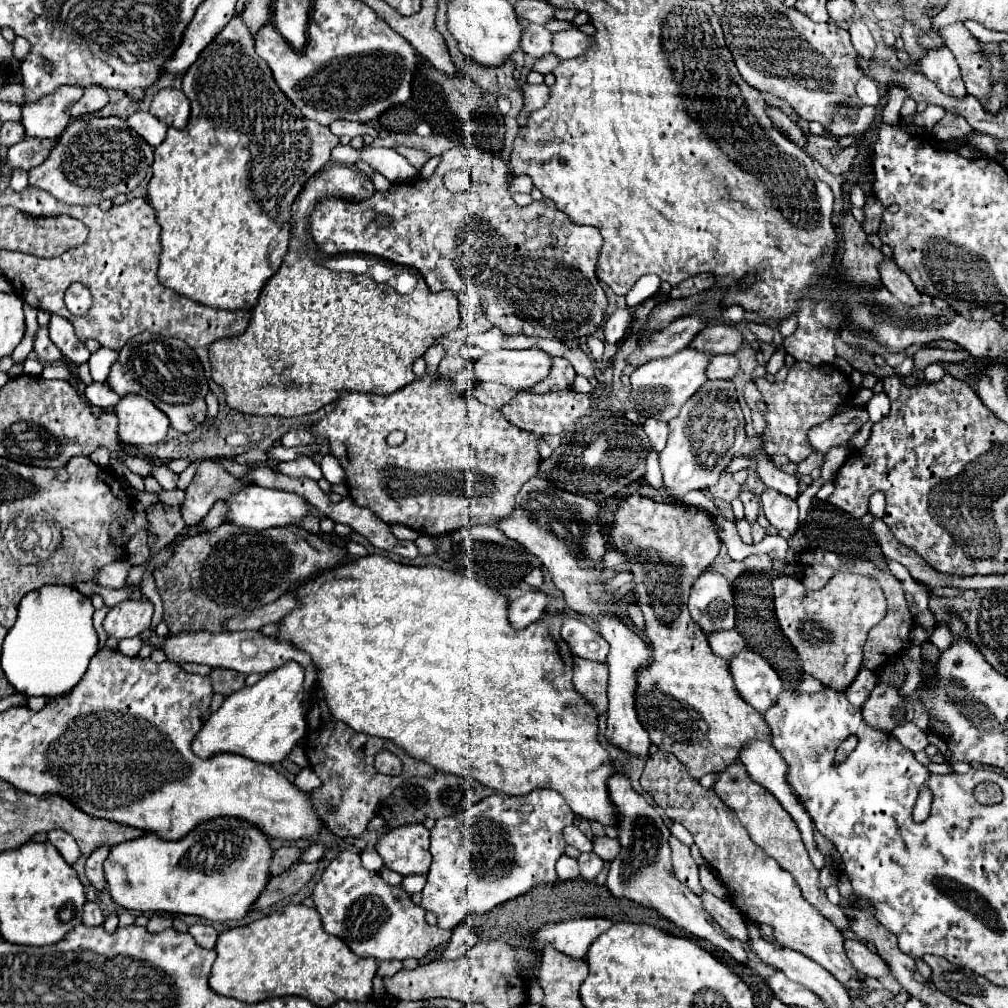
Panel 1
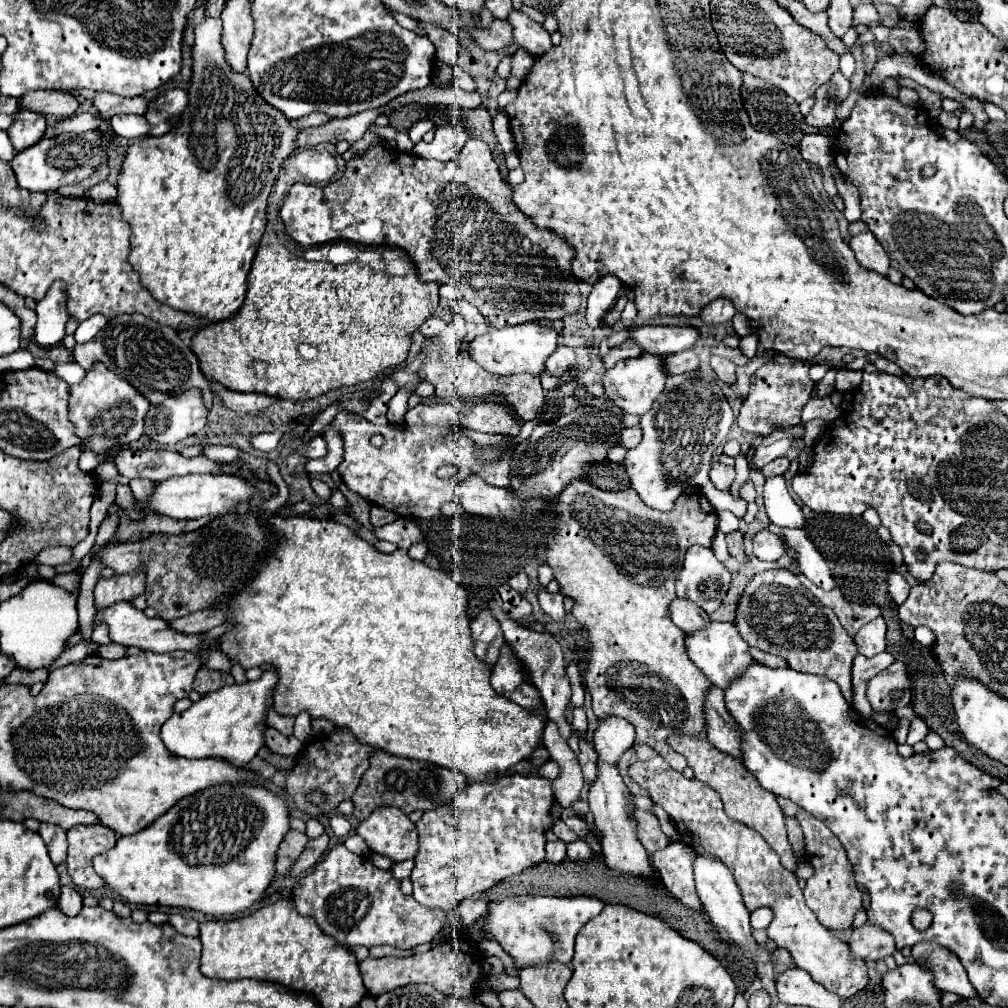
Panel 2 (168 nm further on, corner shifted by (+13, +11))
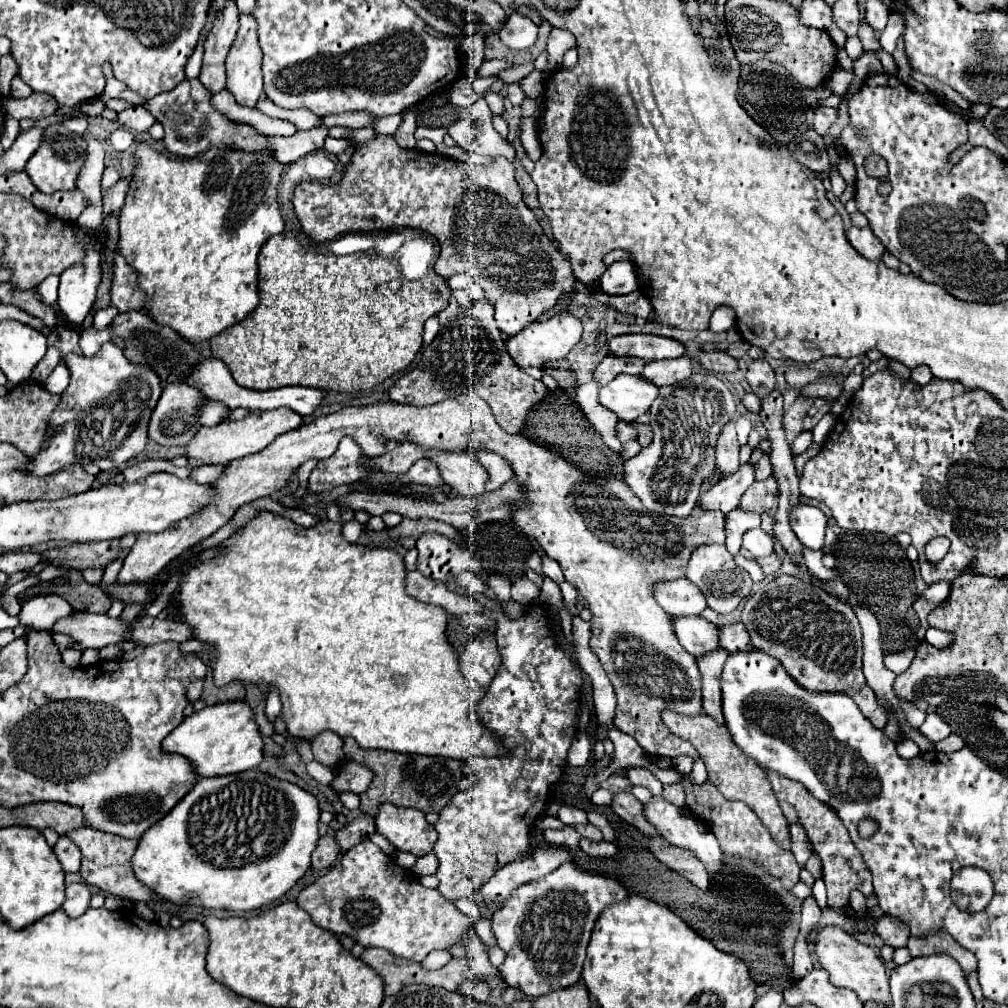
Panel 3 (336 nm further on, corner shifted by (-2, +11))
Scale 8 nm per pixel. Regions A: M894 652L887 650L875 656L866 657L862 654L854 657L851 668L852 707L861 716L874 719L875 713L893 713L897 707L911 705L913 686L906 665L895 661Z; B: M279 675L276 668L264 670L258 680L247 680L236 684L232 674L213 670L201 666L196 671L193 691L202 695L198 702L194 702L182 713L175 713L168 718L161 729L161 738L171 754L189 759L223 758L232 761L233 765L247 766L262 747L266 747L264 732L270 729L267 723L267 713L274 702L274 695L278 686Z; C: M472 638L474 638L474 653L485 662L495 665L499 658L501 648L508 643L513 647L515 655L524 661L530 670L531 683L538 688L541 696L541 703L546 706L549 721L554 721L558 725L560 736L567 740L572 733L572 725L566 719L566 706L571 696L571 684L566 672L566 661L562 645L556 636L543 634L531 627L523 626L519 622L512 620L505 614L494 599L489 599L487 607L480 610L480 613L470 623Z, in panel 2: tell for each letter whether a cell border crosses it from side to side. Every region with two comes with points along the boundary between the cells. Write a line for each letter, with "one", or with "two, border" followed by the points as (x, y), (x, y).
A: two, border (895, 661), (881, 669), (866, 684), (865, 697), (875, 712)
B: two, border (235, 683), (224, 685), (203, 695)
C: two, border (487, 607), (499, 621), (506, 642)

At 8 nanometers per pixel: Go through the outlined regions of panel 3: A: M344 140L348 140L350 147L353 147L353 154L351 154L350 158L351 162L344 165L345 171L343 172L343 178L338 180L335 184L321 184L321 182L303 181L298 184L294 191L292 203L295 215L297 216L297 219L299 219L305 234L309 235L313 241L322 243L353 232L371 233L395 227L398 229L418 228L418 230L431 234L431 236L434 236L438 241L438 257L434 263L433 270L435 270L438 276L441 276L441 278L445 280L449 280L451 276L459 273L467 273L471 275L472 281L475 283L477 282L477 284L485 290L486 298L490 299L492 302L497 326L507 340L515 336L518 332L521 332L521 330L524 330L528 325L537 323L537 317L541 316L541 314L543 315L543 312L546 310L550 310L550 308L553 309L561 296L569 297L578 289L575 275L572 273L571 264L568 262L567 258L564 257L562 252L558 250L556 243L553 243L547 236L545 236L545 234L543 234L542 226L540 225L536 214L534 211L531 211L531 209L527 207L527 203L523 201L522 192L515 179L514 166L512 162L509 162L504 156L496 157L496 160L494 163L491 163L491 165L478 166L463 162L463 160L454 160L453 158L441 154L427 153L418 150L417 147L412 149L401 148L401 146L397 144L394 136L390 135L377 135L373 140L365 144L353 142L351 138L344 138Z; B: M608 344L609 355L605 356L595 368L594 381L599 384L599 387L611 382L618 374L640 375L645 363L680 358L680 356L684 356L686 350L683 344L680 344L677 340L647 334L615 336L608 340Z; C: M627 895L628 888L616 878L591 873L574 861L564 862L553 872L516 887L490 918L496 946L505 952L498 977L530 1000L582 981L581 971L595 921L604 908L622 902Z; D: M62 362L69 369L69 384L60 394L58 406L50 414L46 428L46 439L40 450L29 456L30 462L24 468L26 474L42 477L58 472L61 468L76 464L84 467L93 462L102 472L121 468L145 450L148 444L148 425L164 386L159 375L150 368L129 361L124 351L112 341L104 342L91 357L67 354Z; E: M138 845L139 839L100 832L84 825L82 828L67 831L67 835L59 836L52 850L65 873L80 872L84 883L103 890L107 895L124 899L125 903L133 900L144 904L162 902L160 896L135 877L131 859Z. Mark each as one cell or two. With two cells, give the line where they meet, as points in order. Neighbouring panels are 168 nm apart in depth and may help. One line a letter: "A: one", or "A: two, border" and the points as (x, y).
A: one
B: two, border (609, 355), (637, 357), (645, 362)
C: one
D: one
E: two, border (66, 835), (80, 851), (79, 871)

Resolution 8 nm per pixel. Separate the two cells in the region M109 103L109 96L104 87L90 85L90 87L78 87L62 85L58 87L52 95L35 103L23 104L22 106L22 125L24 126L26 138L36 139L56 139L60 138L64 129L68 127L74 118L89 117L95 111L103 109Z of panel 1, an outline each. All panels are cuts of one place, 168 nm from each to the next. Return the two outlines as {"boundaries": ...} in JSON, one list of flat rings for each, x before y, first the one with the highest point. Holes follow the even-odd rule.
{"boundaries":[[[62,85,61,87,58,87,52,95,46,95,45,98,42,98,35,103,23,104,21,121,24,126,26,138,60,138,60,135,63,133,64,129,67,128,73,120,70,114,72,104,79,101,82,95,84,95,84,88]],[[90,85,84,88,84,95,80,97,79,101,71,106,71,117,82,118,94,115,95,111,103,109,109,103,109,96,104,87,98,85]]]}

